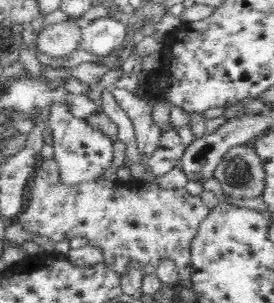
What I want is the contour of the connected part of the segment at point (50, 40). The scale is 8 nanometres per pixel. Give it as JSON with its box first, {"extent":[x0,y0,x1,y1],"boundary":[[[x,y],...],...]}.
{"extent":[37,20,82,58],"boundary":[[[71,20],[59,24],[44,26],[37,34],[37,52],[47,54],[51,58],[63,58],[79,48],[82,40],[80,25]]]}

